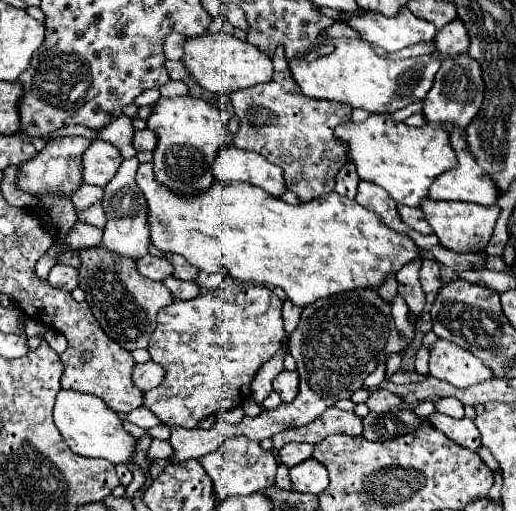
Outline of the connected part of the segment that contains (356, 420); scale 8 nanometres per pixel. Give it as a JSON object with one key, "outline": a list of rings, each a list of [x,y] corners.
{"outline":[[[328,407],[328,411],[324,411],[324,415],[320,415],[312,423],[292,429],[292,431],[282,431],[280,435],[274,435],[272,441],[280,449],[292,441],[320,443],[320,439],[326,439],[328,435],[334,435],[334,433],[360,437],[362,435],[362,419],[356,413],[346,413],[346,411],[340,411],[338,407]]]}

